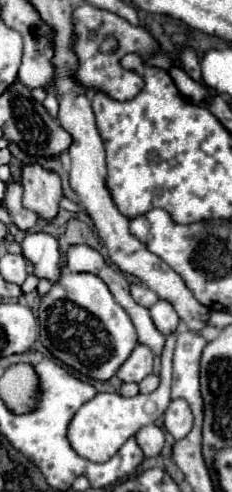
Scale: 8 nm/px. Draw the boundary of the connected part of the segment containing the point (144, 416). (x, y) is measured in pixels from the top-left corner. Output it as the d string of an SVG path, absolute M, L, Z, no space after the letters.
M175 335L167 337L167 345L165 351L161 355L161 385L149 393L149 395L137 395L137 397L121 397L119 393L97 393L91 401L87 401L71 419L69 427L67 427L67 439L71 443L71 447L85 459L93 461L93 463L105 463L107 459L111 459L111 455L115 455L115 451L119 451L119 447L133 435L137 435L137 431L149 423L155 423L157 417L161 417L165 413L165 409L171 403L171 355L173 355L173 343L175 343Z

